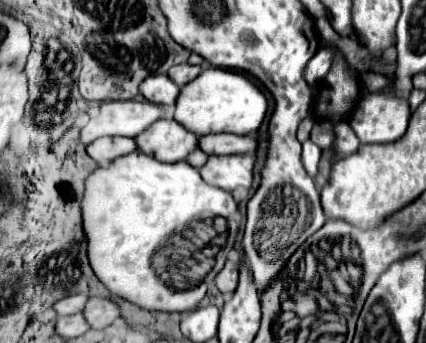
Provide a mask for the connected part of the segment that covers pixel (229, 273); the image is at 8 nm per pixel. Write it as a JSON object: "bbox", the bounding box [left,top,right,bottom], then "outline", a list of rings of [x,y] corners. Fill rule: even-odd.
{"bbox":[215,262,239,294],"outline":[[[227,262],[225,268],[217,274],[215,284],[223,294],[233,294],[233,290],[237,288],[237,282],[239,282],[239,264]]]}

